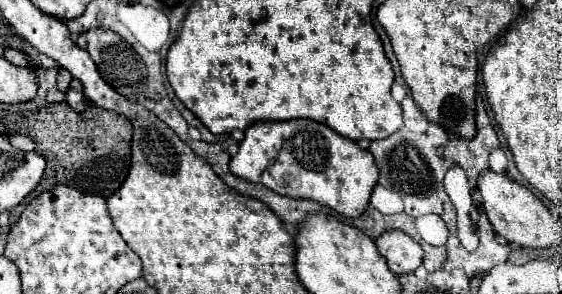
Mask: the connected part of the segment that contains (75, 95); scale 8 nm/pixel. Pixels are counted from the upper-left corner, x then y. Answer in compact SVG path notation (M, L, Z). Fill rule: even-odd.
M78 85L70 87L68 93L66 93L66 101L70 103L70 107L72 107L74 111L84 111L84 107L86 107L86 97L84 97L84 93L82 93L82 87L78 87Z

